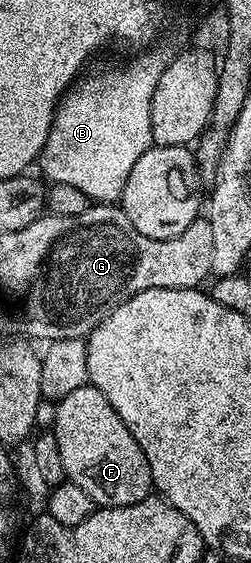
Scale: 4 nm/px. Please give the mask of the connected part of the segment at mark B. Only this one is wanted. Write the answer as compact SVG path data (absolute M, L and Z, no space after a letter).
M147 52L140 54L145 56L138 57L129 68L104 68L101 72L92 73L89 71L81 75L65 92L56 106L50 134L46 138L46 146L42 146L38 161L38 168L45 172L43 175L51 183L74 186L75 189L82 190L92 202L119 201L126 186L126 178L130 178L130 170L134 170L134 162L142 158L146 149L153 147L150 102L154 98L154 86L158 86L158 78L162 78L166 56L160 52Z

